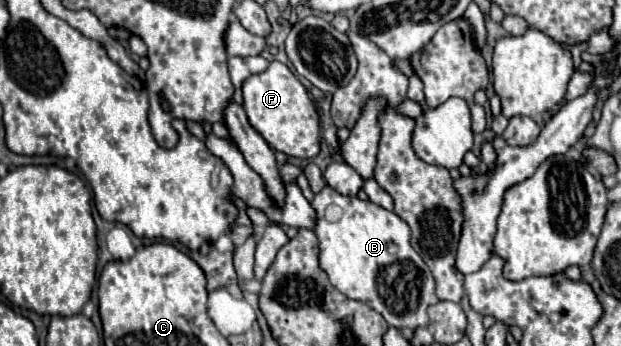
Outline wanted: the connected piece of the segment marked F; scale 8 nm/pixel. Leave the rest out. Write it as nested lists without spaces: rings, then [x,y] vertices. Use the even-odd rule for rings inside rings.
[[[270,62],[268,70],[250,76],[244,82],[242,94],[250,124],[274,150],[296,158],[314,158],[320,152],[320,118],[316,104],[288,66]]]

